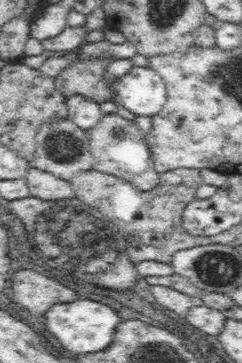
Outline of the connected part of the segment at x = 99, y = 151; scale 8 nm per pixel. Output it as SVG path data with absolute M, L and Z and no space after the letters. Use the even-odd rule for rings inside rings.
M115 113L107 114L100 119L96 126L87 130L86 133L86 137L89 135L91 157L95 159L95 161L92 161L91 169L123 178L138 189L152 189L159 183L159 174L153 165L153 159L146 142L146 133L142 132L136 123L132 123Z

